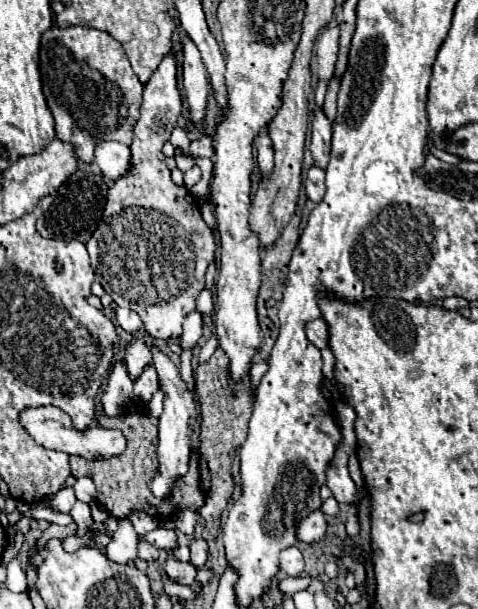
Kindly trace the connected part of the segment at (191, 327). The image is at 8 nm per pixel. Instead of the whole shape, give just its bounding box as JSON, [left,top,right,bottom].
[181,311,203,351]

